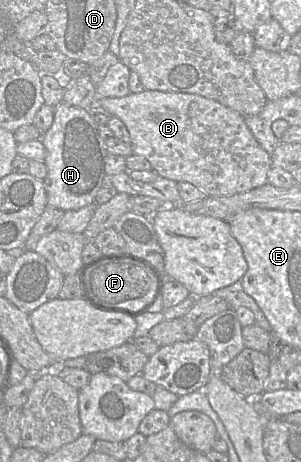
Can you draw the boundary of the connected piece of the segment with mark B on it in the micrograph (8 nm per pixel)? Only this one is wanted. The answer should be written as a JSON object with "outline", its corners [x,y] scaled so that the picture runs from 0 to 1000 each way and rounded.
{"outline":[[[478,195],[468,201],[432,201],[429,206],[402,212],[332,212],[322,203],[322,221],[312,229],[339,232],[372,251],[385,251],[409,262],[432,290],[442,331],[449,335],[482,340],[505,357],[508,368],[518,370],[532,383],[585,394],[635,396],[701,426],[764,426],[794,418],[831,413],[890,396],[890,370],[904,361],[900,335],[860,314],[817,271],[814,255],[807,251],[714,216],[701,216],[654,203]]]}

